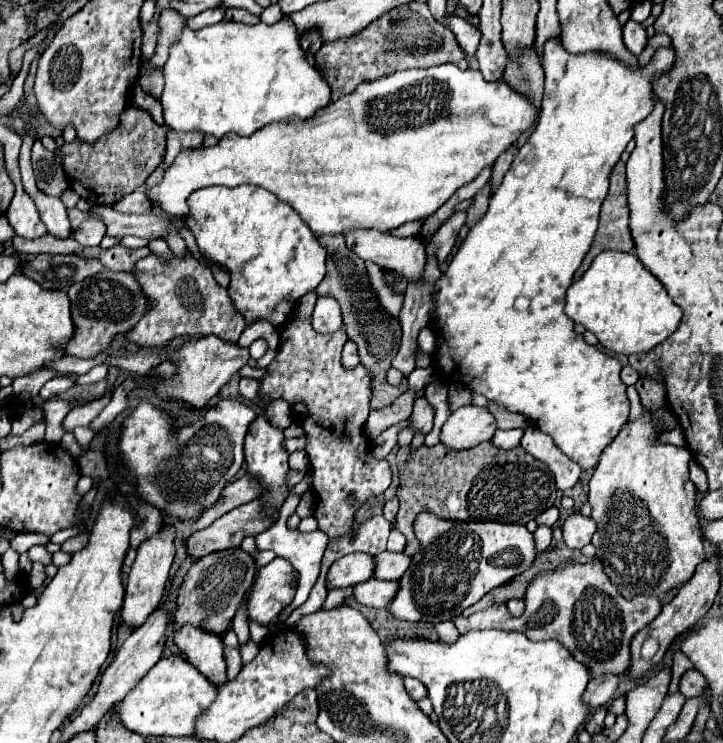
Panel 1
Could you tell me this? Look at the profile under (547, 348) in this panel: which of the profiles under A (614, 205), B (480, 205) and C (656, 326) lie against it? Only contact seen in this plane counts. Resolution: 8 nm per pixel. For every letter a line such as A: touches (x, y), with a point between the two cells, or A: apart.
A: touches (600, 210)
B: touches (485, 211)
C: touches (565, 303)

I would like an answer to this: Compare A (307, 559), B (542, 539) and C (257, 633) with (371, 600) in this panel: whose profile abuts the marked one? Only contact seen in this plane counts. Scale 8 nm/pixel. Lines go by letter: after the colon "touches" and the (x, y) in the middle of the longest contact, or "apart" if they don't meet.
A: apart
B: apart
C: apart

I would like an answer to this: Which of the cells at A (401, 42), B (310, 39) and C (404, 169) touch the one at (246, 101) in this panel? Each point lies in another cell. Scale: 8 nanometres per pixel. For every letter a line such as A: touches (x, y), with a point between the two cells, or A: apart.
A: touches (325, 80)
B: touches (300, 47)
C: touches (275, 121)

